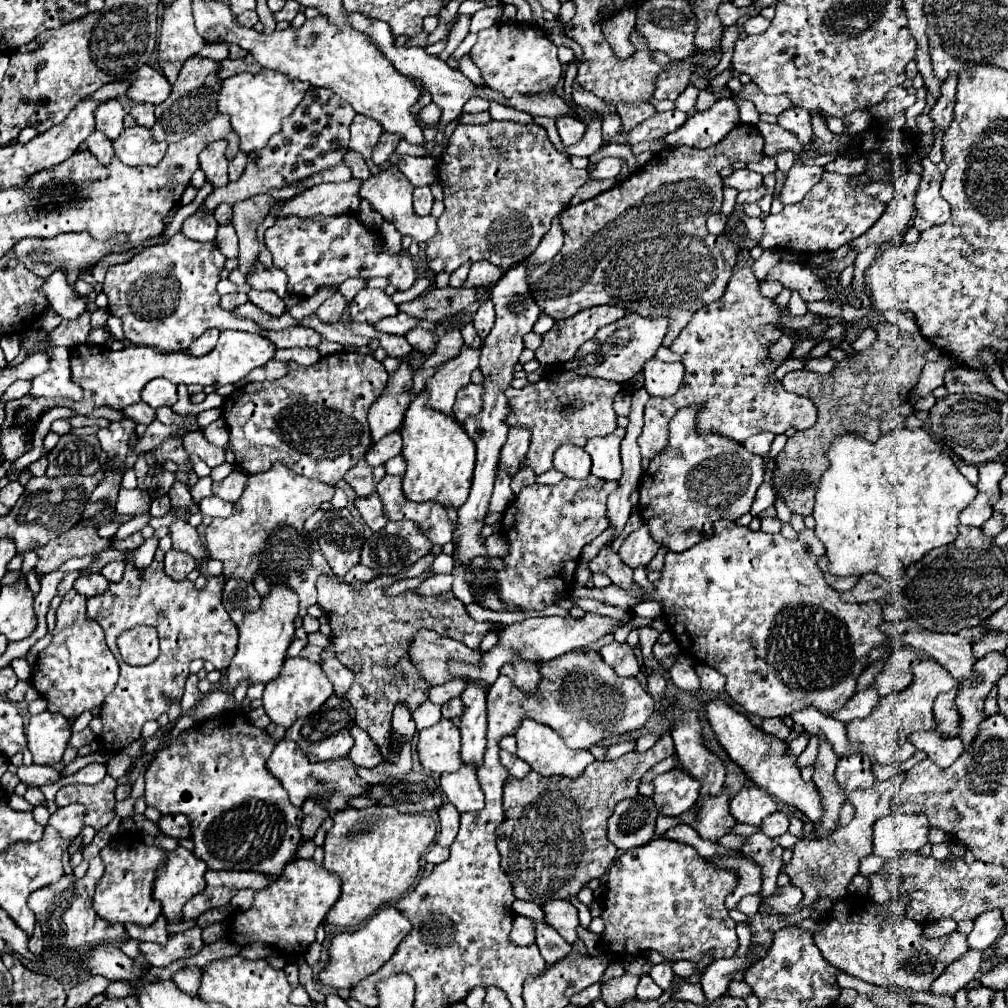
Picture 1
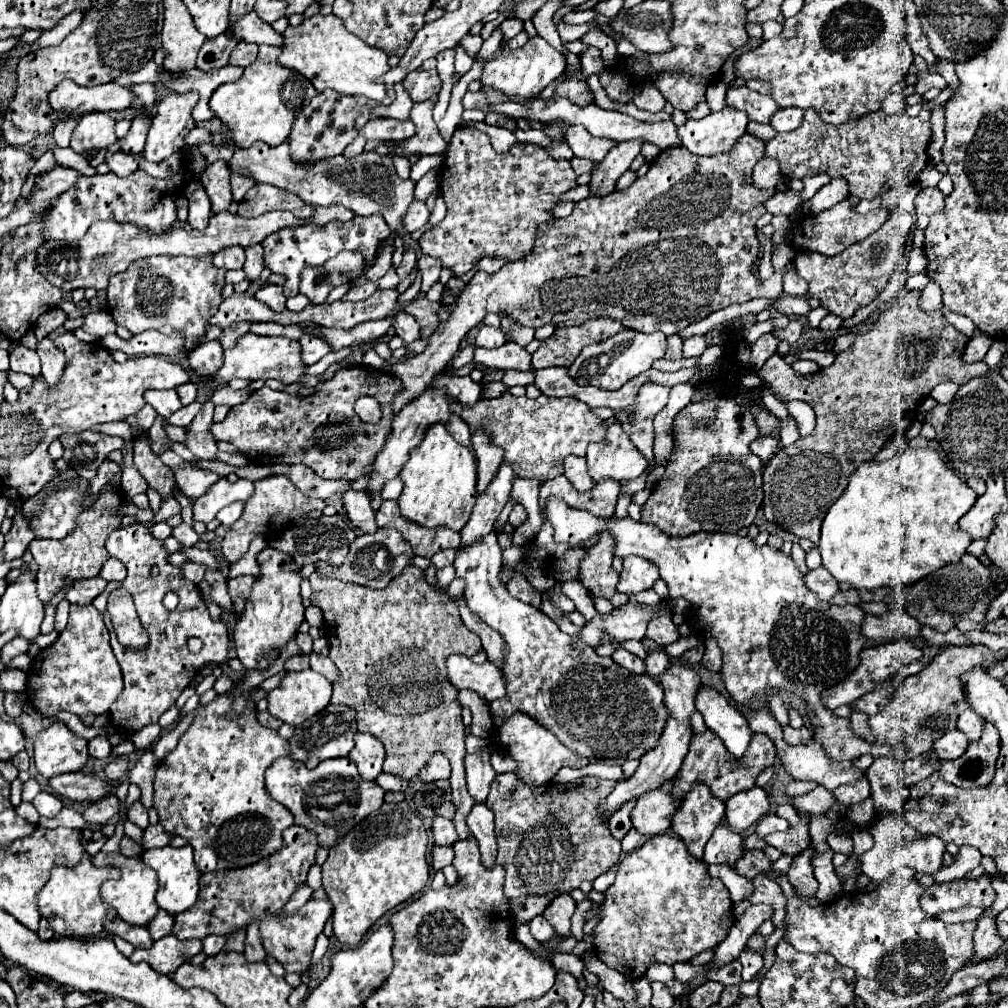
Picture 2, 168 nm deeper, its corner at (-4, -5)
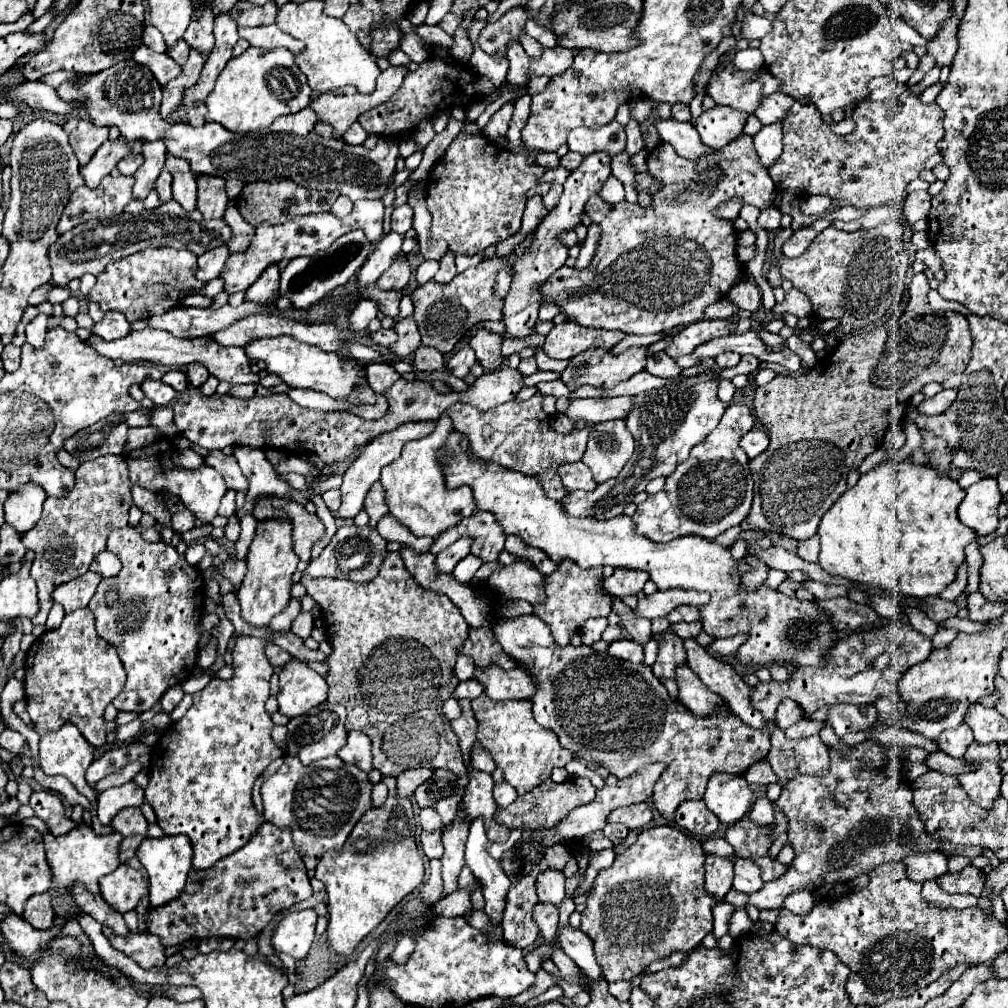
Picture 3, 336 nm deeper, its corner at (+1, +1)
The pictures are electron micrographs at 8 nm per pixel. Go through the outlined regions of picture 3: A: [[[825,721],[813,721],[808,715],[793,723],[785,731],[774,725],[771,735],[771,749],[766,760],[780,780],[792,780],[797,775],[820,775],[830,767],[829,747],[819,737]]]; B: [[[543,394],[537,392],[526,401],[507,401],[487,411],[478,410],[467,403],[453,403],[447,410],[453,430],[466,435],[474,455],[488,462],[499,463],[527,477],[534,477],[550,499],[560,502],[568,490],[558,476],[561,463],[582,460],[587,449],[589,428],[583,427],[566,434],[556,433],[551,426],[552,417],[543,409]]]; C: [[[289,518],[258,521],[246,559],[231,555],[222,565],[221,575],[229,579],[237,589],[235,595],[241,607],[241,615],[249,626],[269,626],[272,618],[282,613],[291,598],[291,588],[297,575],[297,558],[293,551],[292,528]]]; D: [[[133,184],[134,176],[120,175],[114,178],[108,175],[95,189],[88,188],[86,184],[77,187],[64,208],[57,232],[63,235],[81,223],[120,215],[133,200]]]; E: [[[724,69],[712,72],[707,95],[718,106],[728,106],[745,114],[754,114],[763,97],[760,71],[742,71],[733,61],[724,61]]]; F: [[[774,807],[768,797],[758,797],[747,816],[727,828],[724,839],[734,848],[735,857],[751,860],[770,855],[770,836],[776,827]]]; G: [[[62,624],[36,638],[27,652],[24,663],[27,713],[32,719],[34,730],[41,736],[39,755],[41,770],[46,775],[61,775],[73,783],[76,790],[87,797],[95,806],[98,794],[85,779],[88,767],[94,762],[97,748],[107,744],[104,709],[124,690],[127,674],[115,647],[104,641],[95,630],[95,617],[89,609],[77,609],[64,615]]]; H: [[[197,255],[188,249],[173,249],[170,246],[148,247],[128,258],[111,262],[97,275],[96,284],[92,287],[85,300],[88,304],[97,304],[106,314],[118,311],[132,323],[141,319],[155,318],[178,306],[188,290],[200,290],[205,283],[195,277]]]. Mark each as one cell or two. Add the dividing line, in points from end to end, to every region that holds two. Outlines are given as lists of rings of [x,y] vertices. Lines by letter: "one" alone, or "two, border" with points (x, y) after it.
A: two, border (784, 731), (783, 733), (790, 739), (803, 738), (813, 734), (818, 735)
B: one
C: two, border (245, 560), (246, 570), (239, 582), (239, 586), (236, 588)
D: one
E: one
F: two, border (747, 815), (759, 826), (775, 824)
G: two, border (41, 736), (45, 732), (58, 730), (66, 722), (71, 722), (96, 748)
H: one

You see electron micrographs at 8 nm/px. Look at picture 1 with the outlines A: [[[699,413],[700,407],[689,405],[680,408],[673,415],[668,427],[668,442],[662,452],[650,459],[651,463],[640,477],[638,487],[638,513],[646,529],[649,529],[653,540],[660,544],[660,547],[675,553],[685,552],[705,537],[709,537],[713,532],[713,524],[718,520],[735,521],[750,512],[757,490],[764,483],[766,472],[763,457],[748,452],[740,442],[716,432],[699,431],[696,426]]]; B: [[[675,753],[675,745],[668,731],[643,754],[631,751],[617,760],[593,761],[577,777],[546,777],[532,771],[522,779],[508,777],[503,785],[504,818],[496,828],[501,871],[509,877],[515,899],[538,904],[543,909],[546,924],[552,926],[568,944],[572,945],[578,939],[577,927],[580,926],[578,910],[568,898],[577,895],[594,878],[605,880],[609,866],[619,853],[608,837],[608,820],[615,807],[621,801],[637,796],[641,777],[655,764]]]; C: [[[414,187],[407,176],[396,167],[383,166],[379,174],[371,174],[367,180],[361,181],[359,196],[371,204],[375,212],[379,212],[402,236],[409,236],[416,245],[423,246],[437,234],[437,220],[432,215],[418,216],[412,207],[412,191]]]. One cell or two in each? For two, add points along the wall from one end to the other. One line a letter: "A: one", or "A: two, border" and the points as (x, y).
A: one
B: two, border (567, 899), (548, 899), (540, 906)
C: one

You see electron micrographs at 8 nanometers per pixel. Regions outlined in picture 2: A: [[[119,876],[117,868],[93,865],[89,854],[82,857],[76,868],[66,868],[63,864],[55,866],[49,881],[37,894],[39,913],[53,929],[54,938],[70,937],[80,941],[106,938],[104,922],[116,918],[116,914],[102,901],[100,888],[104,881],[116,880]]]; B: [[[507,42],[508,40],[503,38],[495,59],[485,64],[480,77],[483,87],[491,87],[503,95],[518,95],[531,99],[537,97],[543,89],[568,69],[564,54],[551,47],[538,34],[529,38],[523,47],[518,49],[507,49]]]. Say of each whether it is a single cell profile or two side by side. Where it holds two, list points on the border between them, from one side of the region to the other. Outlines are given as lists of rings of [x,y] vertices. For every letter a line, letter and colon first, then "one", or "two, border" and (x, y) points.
A: one
B: one

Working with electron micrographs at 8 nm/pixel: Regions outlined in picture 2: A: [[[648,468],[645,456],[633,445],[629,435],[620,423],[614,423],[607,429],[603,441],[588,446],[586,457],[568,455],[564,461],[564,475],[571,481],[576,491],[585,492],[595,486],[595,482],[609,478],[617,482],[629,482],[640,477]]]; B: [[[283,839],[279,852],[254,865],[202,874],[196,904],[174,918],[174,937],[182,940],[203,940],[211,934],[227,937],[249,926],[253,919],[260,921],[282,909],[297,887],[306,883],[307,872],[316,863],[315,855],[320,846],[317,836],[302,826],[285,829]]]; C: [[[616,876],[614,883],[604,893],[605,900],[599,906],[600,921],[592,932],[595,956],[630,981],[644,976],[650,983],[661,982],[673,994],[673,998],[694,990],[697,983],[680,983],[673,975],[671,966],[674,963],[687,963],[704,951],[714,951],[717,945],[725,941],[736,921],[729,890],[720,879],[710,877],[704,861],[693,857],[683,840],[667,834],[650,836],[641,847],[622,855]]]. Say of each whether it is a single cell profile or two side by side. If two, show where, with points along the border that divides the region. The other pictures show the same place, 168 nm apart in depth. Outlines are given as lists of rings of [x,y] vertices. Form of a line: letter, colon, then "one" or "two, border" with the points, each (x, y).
A: two, border (586, 457), (588, 474), (596, 481)
B: one
C: two, border (670, 966), (662, 962), (653, 962), (644, 972), (644, 976)

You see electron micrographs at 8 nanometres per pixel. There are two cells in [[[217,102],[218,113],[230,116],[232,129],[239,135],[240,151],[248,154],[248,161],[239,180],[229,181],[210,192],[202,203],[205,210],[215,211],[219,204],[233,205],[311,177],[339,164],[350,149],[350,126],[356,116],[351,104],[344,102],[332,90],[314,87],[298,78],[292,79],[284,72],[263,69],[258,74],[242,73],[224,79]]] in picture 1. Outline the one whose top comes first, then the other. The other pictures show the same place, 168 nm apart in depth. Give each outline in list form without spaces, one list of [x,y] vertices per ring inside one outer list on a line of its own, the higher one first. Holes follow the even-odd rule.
[[[263,69],[258,74],[236,74],[221,81],[218,113],[230,116],[232,129],[239,135],[240,151],[250,154],[265,148],[269,139],[281,130],[282,120],[297,108],[309,86],[309,82],[269,69]]]
[[[313,85],[307,90],[293,113],[282,120],[281,130],[269,139],[267,146],[248,154],[245,171],[239,180],[229,181],[210,192],[202,203],[205,210],[215,211],[219,204],[233,205],[272,189],[281,189],[332,168],[343,160],[350,149],[350,126],[356,116],[355,110],[332,90]]]

